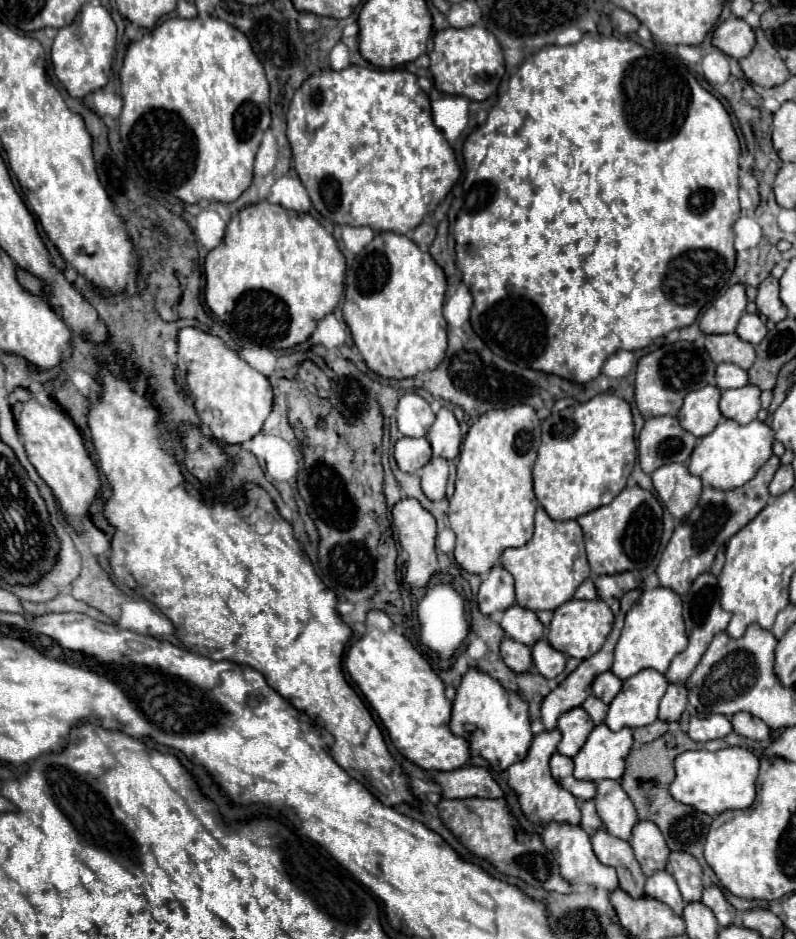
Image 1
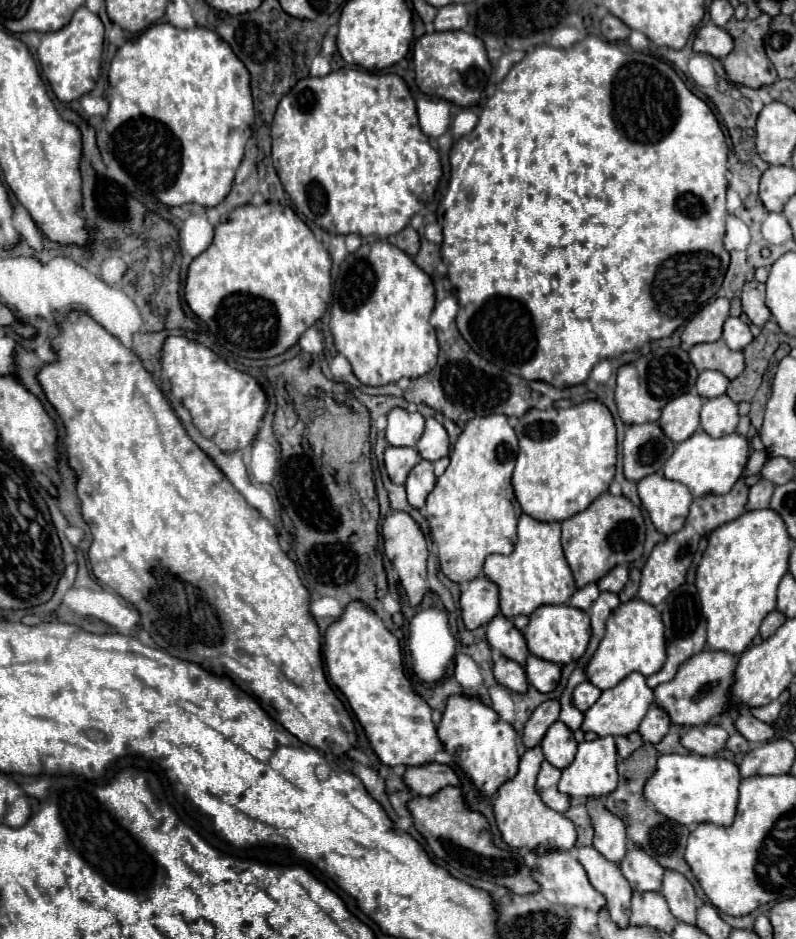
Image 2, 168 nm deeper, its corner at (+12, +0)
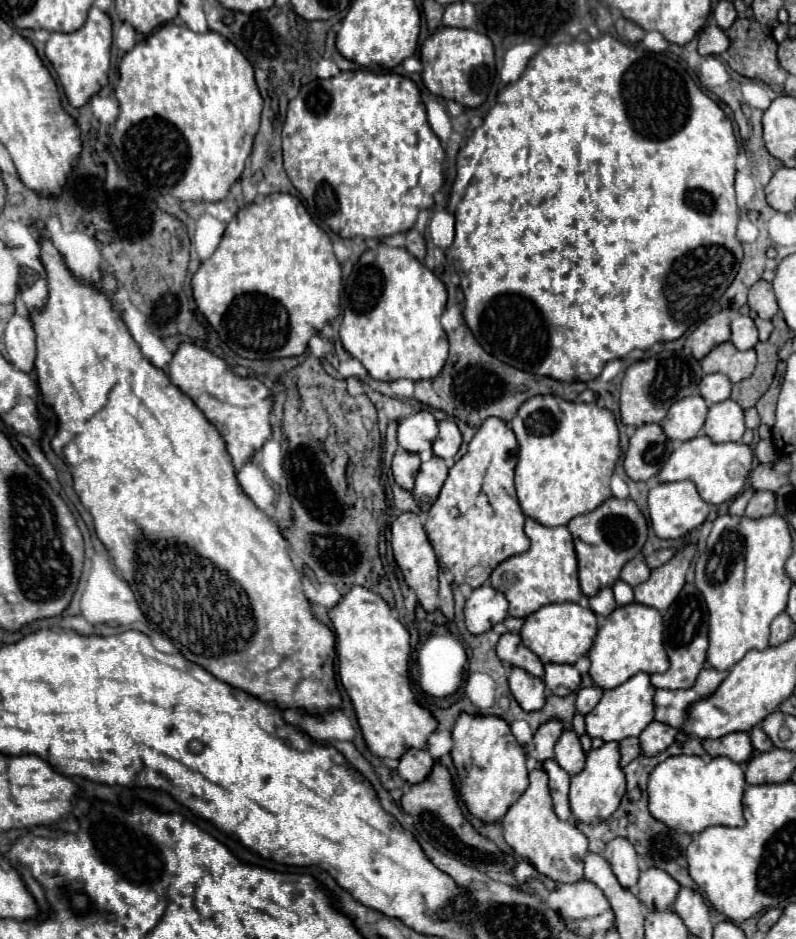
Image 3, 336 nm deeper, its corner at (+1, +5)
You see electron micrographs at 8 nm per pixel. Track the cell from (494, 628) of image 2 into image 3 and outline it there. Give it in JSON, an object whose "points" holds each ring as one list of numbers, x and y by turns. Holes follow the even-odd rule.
{"points":[[505,633,501,635,499,643,497,643,497,657,505,663,509,663,511,667,519,667,523,671,527,671,533,677,543,679,543,663,539,661,539,657,535,653,531,653,519,639,517,633]]}

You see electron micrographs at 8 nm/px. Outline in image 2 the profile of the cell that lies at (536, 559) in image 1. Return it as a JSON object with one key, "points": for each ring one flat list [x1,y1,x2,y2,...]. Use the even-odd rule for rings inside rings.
{"points":[[528,514,520,516,514,552,508,556,490,554,484,564,484,576,498,584,500,610,506,618,514,618,518,614,530,616,538,606,544,604,566,604,576,592,576,582,560,544,560,524,540,522]]}

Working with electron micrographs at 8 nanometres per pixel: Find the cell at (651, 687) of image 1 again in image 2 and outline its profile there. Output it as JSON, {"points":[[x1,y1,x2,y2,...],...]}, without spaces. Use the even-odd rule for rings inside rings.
{"points":[[632,672,622,682,618,682,614,688,604,690,602,696,598,698,598,702,590,710,586,710,582,730,596,732,598,736,608,736,608,734,626,736,630,732,636,732,652,702,654,702,654,692,652,692,652,688,646,686,646,678,638,672]]}

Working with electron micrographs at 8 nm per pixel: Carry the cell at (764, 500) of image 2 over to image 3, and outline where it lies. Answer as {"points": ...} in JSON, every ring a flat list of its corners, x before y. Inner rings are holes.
{"points":[[757,491,751,497,745,515,749,519,761,519,761,517,773,515,773,511,775,511,775,495,771,491]]}

